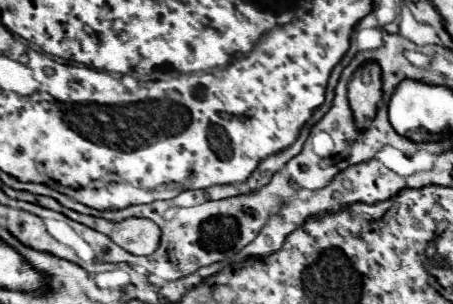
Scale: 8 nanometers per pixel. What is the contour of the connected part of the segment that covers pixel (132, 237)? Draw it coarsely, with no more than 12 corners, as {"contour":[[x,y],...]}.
{"contour":[[63,208],[63,214],[109,236],[131,254],[157,250],[149,218],[111,222]]}

